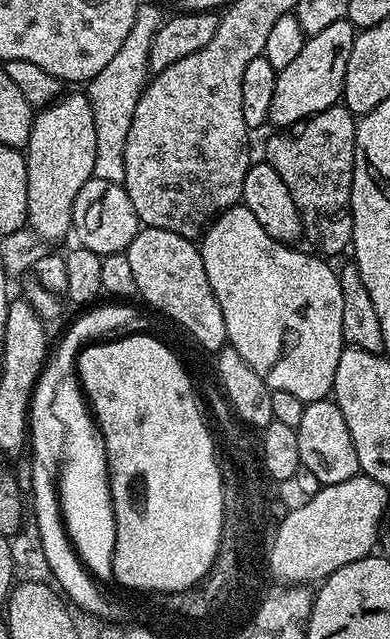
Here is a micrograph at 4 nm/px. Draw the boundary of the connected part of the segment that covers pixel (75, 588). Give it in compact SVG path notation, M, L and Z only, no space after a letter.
M52 371L42 372L41 379L33 389L33 398L29 405L28 439L31 441L31 448L33 444L33 516L37 519L37 540L41 543L41 556L53 575L52 583L75 608L77 606L93 616L103 616L109 619L106 620L109 622L121 622L124 621L121 619L130 614L130 606L113 606L103 596L102 585L94 579L92 573L85 568L84 562L80 560L61 515L58 472L62 464L65 432L63 422L55 418L53 407L57 379Z

